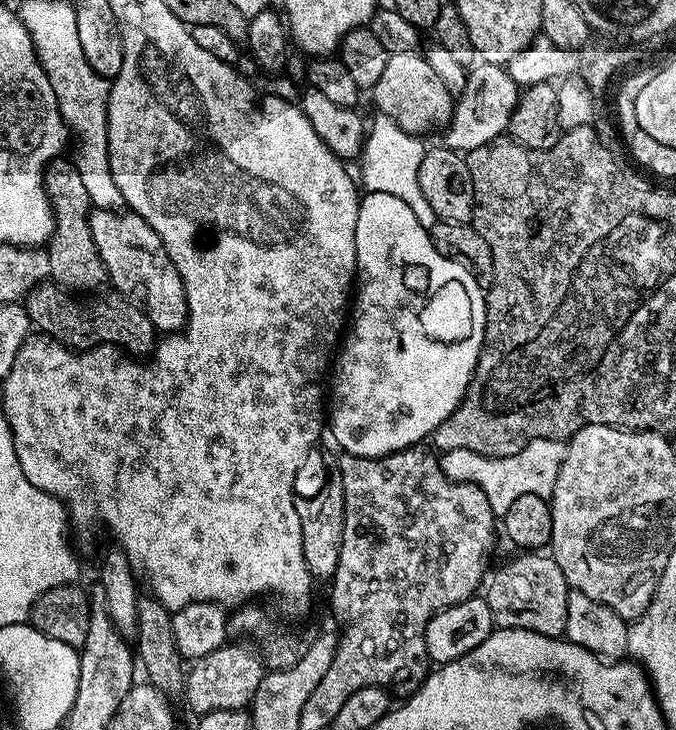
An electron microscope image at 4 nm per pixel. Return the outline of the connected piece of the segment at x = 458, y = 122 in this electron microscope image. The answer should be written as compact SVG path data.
M477 63L467 73L465 88L459 93L452 109L452 118L443 133L443 147L467 154L486 142L501 139L508 132L508 123L519 100L520 87L508 73L507 67L499 64Z

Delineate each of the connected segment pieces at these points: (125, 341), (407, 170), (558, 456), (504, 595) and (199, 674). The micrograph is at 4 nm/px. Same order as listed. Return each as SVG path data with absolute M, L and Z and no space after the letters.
M41 286L30 293L22 306L41 333L52 336L73 350L87 350L101 343L113 345L140 358L147 357L158 340L155 326L141 308L137 308L119 294L111 295L83 304L80 301L83 299L65 292L62 288Z
M375 113L373 115L374 120L370 122L367 134L365 135L364 148L361 152L360 166L362 166L362 178L360 177L361 183L365 184L365 189L368 192L374 193L388 193L394 194L395 197L400 198L408 206L410 210L414 211L415 217L418 218L418 222L427 228L431 228L438 221L434 210L430 207L430 202L426 201L426 196L422 192L420 184L418 184L418 170L421 169L422 158L426 151L425 144L423 145L422 140L419 137L414 137L408 132L402 130L401 127L397 126L392 119Z
M532 440L518 454L508 457L486 457L470 450L452 450L439 457L440 469L448 480L456 483L474 484L486 494L494 516L504 517L510 505L522 494L538 494L551 497L554 484L558 482L558 470L564 461L565 441Z
M520 554L517 560L512 561L506 565L505 568L500 569L496 577L489 579L486 584L486 599L490 606L490 614L492 615L492 623L496 628L521 628L522 630L530 630L537 632L543 636L555 636L557 638L564 636L564 627L566 626L566 602L568 601L568 593L570 591L566 578L562 574L562 570L558 570L558 562L552 560L551 555L548 554Z
M226 642L218 650L206 654L187 669L183 699L188 699L196 714L214 710L247 709L266 671L263 659L248 649L244 642Z

